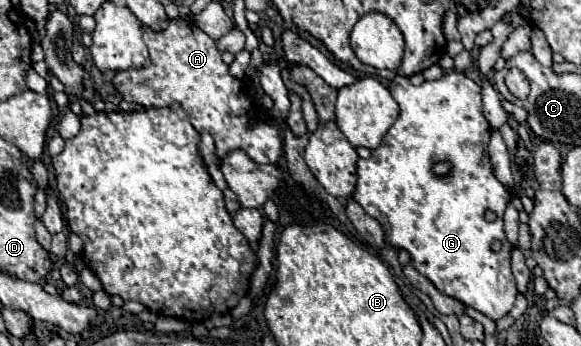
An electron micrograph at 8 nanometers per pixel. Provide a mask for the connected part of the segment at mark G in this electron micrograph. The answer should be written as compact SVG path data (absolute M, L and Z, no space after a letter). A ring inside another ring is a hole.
M449 70L443 78L431 82L425 80L419 86L413 86L407 76L397 74L391 80L389 90L399 104L401 114L385 134L383 142L371 150L371 158L359 158L353 198L381 224L385 242L399 250L407 250L417 272L429 278L439 292L465 302L493 320L499 320L513 308L517 296L511 272L511 242L503 230L503 212L511 196L491 172L493 168L487 152L491 126L483 116L481 86L467 74ZM437 160L449 160L453 166L451 172L437 176L433 172L433 164ZM487 210L497 214L495 222L485 220Z

